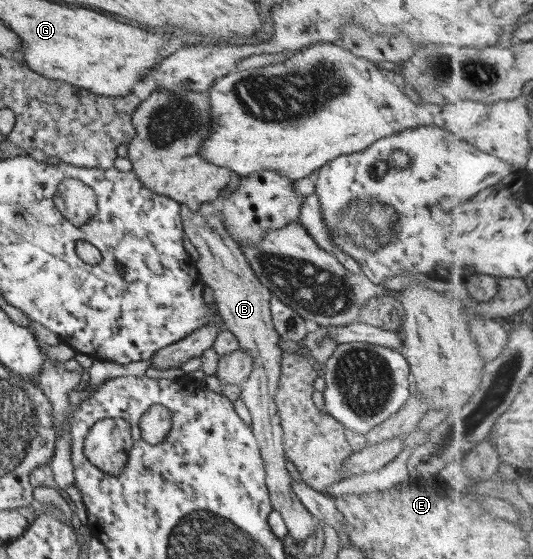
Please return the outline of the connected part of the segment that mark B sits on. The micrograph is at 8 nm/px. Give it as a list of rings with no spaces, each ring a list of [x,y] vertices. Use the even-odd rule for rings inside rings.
[[[217,203],[201,204],[197,211],[190,210],[185,204],[180,204],[180,214],[184,235],[189,237],[200,254],[195,262],[199,277],[205,286],[213,289],[222,328],[233,333],[240,343],[240,348],[253,358],[253,369],[248,379],[240,385],[240,399],[251,412],[252,431],[260,447],[272,509],[281,514],[289,535],[295,541],[308,540],[315,535],[316,525],[320,520],[307,511],[291,487],[292,477],[285,465],[281,419],[277,417],[277,405],[273,403],[281,375],[283,355],[279,346],[280,339],[270,314],[270,300],[273,295],[254,275],[254,271],[236,241],[229,237]]]

